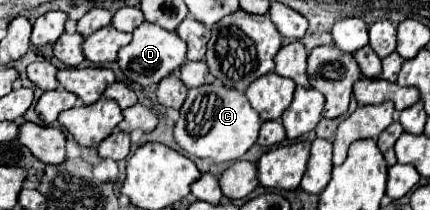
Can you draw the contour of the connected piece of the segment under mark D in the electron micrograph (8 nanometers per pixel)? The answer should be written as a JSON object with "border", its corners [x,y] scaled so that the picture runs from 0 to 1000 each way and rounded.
{"border":[[[333,105],[323,133],[309,143],[305,210],[295,210],[291,229],[281,229],[272,295],[277,295],[281,343],[305,390],[314,390],[314,400],[323,400],[333,419],[360,429],[365,400],[379,371],[388,371],[393,352],[402,352],[435,286],[430,257],[435,257],[435,210],[407,152],[379,143],[374,124],[351,114],[351,105]]]}

